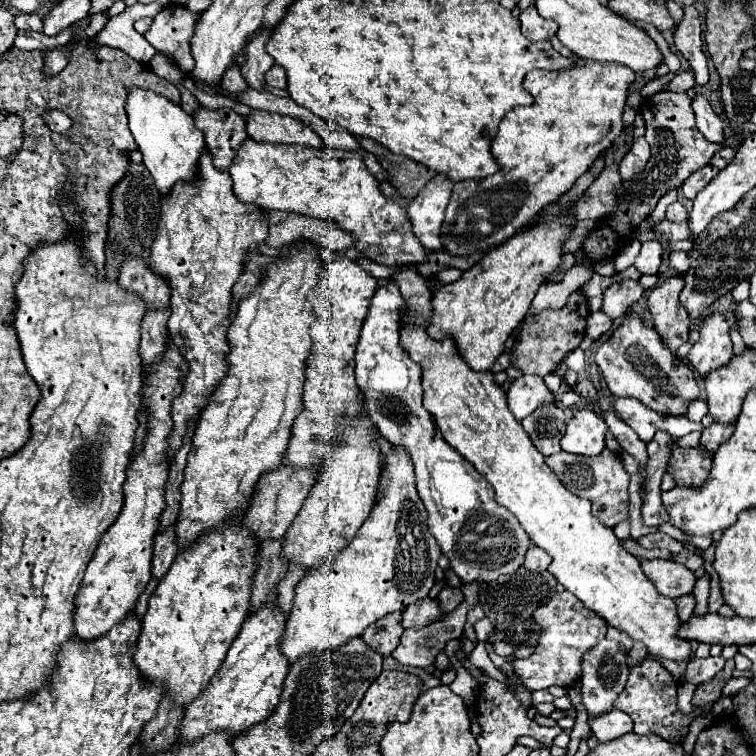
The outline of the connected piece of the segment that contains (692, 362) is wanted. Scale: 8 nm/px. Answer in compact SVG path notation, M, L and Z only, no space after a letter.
M716 309L702 319L700 339L694 343L694 347L686 357L688 365L696 373L708 375L708 371L718 369L720 365L726 365L730 361L734 351L732 351L732 341L728 331L730 325L726 317Z

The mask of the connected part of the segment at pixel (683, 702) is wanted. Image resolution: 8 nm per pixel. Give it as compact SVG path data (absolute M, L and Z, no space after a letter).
M680 685L680 687L678 687L678 707L680 707L684 713L690 713L690 711L692 711L690 701L692 701L694 691L696 691L696 685Z

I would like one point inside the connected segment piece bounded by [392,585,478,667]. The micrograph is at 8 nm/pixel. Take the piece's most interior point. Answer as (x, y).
(419, 647)

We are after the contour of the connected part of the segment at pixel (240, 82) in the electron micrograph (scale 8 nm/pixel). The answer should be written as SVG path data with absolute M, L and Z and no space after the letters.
M234 63L234 65L230 65L230 67L228 67L228 71L224 73L222 87L230 91L232 99L236 97L236 93L242 93L242 91L248 87L248 83L246 83L246 81L244 81L244 77L240 75L240 67L238 67L236 63Z

